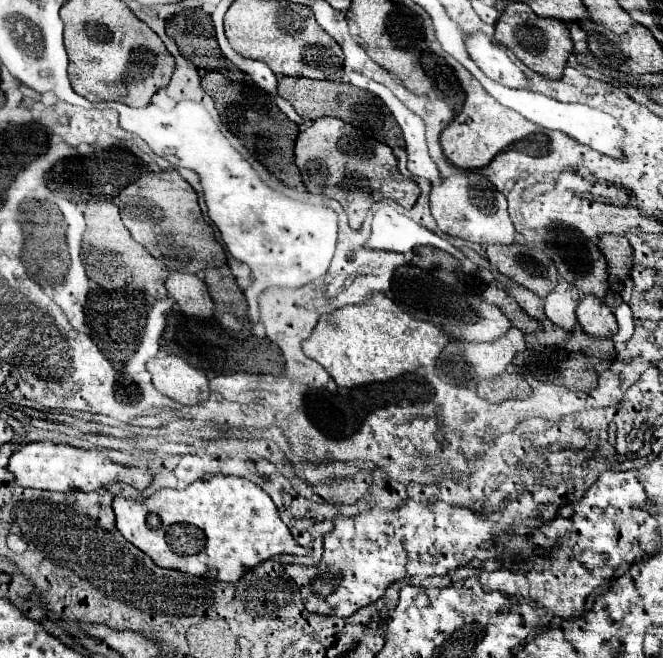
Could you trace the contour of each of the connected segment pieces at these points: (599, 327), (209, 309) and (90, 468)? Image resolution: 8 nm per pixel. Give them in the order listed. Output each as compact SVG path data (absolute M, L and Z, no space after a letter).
M595 295L581 297L575 313L577 313L579 325L589 335L613 337L617 333L617 321L613 311Z
M171 271L165 281L165 287L185 315L201 319L213 315L213 299L209 297L205 283L197 275Z
M33 441L15 451L9 459L7 469L15 475L15 481L21 487L33 487L33 489L47 489L47 491L67 491L67 489L77 489L77 491L95 491L103 485L111 485L117 481L129 483L135 489L143 491L153 475L139 469L139 467L129 467L121 465L117 461L111 461L101 449L79 449L67 443L49 443L49 441Z

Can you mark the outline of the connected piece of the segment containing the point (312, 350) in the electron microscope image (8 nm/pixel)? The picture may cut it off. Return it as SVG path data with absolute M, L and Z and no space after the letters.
M373 293L365 303L347 305L333 313L321 315L311 337L303 341L303 353L315 359L317 363L321 363L337 385L357 387L357 385L365 385L373 381L395 379L403 373L415 371L421 365L435 365L435 359L443 351L445 343L447 343L447 335L439 327L435 327L429 321L419 321L403 313L385 293Z

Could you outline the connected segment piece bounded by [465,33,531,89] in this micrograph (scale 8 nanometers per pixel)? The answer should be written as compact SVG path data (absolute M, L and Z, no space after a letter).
M475 33L467 37L467 51L479 69L493 81L511 89L531 89L525 73L507 57L507 53L493 45L485 33Z

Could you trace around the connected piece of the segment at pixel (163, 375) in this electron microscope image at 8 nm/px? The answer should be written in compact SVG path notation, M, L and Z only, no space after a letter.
M159 355L151 359L149 373L155 389L173 401L195 405L209 397L207 375L177 355Z

